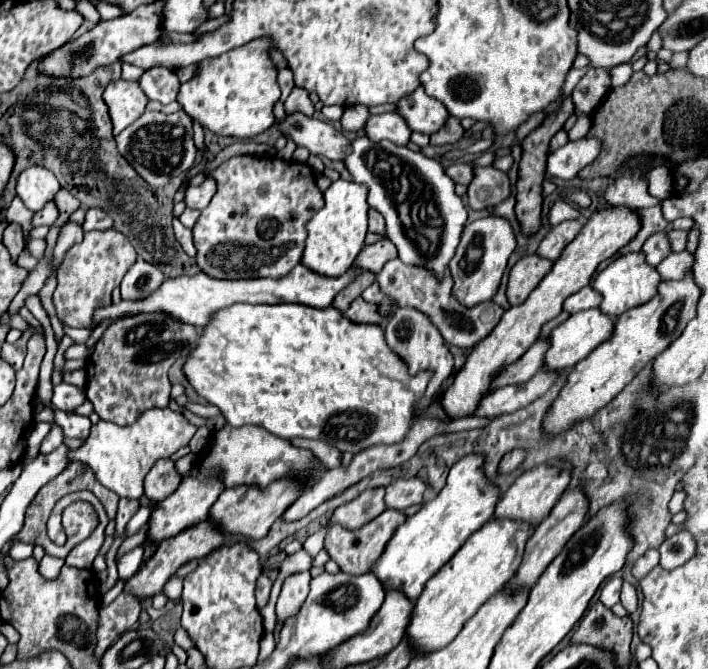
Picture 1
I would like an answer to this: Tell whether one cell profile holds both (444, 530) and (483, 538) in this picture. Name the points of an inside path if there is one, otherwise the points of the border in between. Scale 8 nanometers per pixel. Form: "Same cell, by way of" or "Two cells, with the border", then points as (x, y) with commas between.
Two cells, with the border (450, 560), (457, 554), (460, 547), (466, 543), (470, 535), (481, 529), (492, 518)

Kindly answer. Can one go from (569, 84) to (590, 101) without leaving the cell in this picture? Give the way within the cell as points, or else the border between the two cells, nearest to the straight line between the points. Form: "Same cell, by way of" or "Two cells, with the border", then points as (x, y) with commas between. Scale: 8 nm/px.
Two cells, with the border (571, 97), (573, 95), (574, 87), (576, 87), (576, 85), (580, 82), (580, 79), (582, 79), (582, 77), (584, 77), (584, 75), (592, 68)

